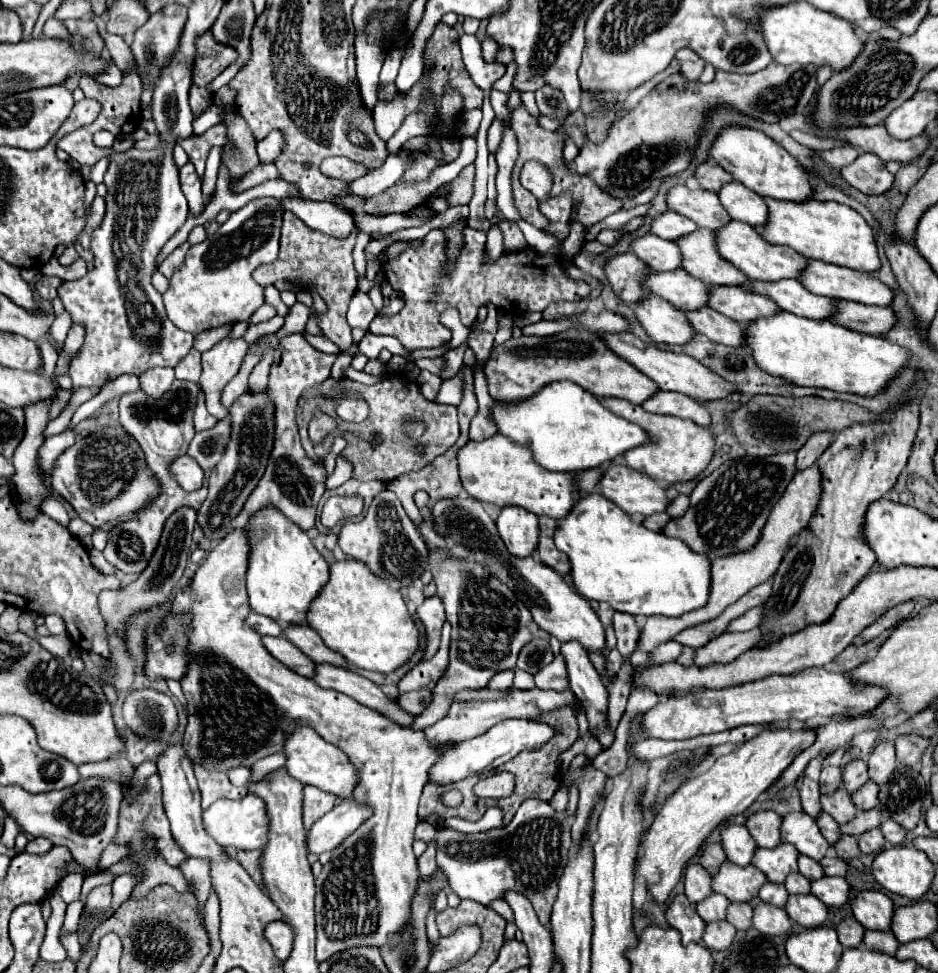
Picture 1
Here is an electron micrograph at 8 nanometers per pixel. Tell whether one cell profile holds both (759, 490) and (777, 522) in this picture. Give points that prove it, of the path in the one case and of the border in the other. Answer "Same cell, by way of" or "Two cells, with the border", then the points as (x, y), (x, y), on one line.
Two cells, with the border (711, 562), (723, 556), (744, 552), (756, 545), (759, 541), (761, 530), (764, 528), (772, 509), (781, 499), (786, 487), (788, 487), (797, 472)

